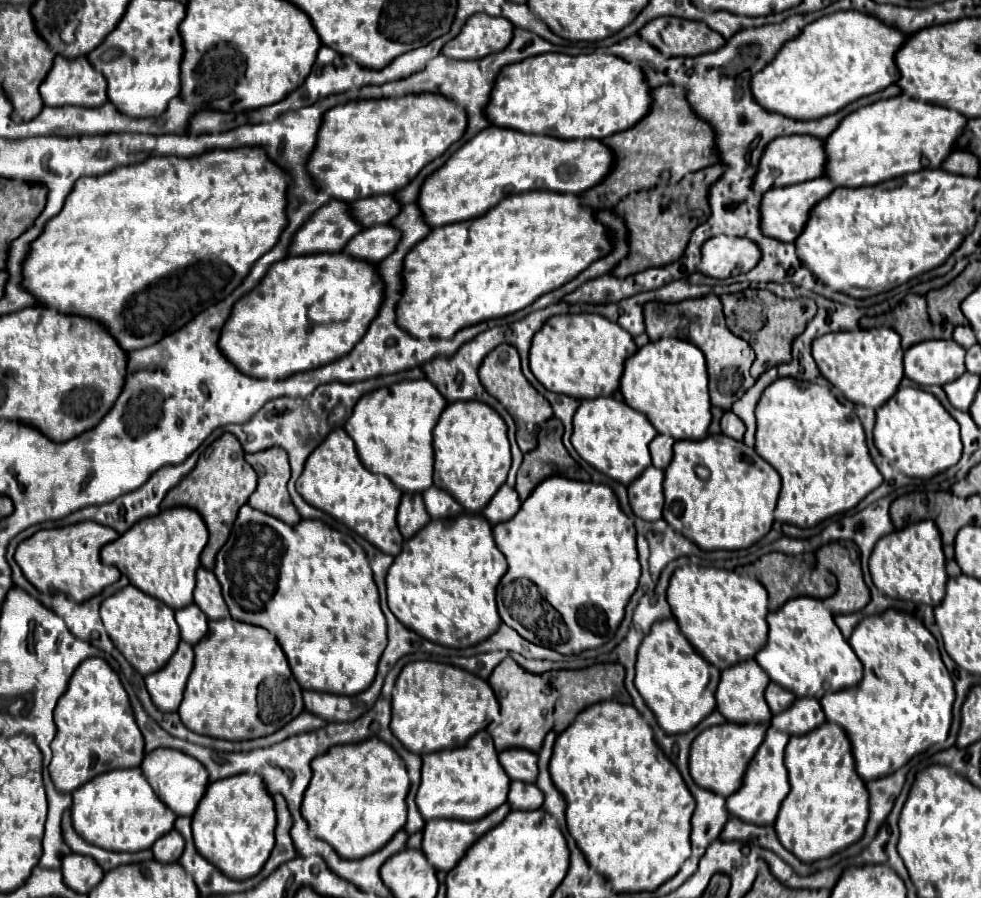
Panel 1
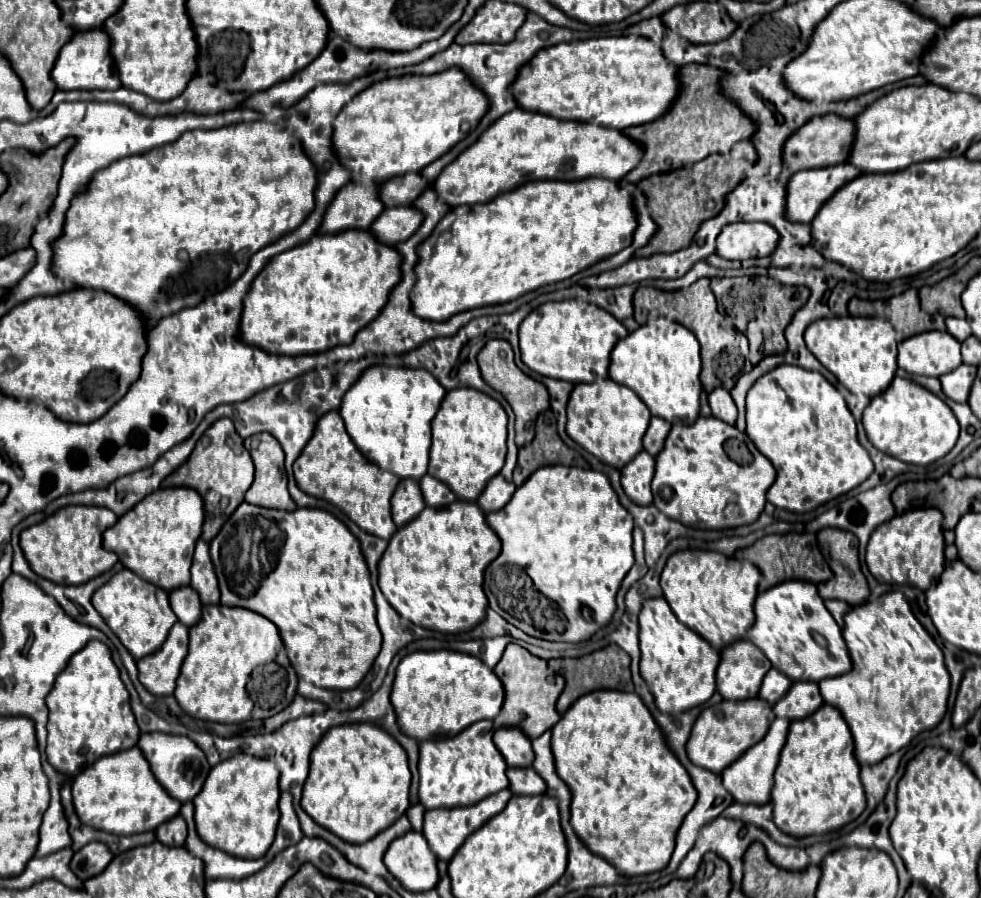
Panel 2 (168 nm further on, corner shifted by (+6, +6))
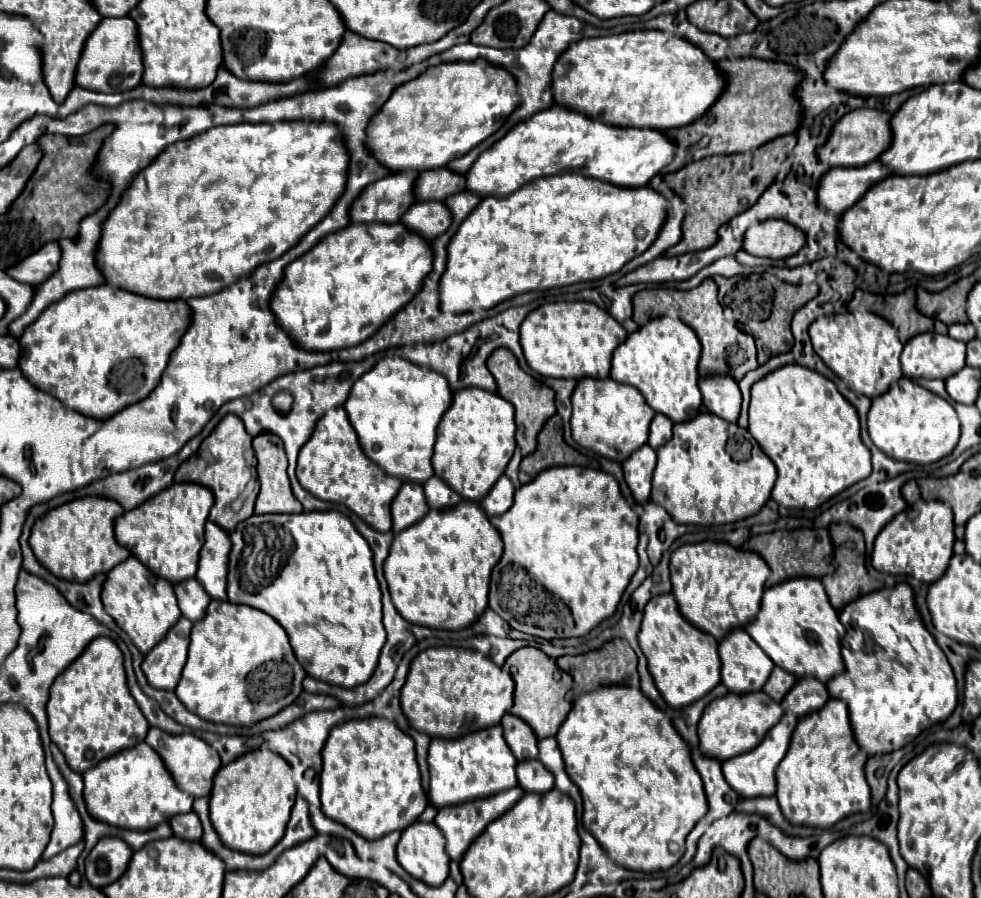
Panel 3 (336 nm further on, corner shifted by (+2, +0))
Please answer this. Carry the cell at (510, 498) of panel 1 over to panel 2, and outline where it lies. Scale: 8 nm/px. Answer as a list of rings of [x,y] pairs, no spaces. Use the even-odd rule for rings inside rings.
[[[495,475],[487,483],[487,487],[483,489],[483,493],[479,495],[477,505],[483,509],[483,513],[499,511],[499,509],[503,509],[509,503],[513,491],[515,491],[515,485],[513,483],[505,481],[501,475]]]

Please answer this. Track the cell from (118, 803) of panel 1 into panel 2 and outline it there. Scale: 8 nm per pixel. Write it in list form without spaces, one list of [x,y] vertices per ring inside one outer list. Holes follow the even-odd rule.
[[[139,747],[127,749],[127,753],[111,753],[101,757],[95,761],[95,765],[91,765],[91,769],[79,773],[79,777],[73,779],[73,805],[85,825],[115,835],[153,831],[163,821],[175,817],[181,809],[181,803],[167,795],[167,791],[155,779]]]

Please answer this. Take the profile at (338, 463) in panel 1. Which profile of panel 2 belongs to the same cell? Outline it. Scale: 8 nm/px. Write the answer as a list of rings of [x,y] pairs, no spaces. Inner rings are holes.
[[[337,411],[321,417],[319,425],[315,427],[315,437],[311,437],[307,449],[303,449],[299,461],[293,465],[293,475],[299,489],[303,489],[307,495],[337,505],[363,531],[369,531],[381,539],[391,539],[391,535],[397,531],[391,519],[391,493],[395,493],[399,477],[379,469],[359,453]]]

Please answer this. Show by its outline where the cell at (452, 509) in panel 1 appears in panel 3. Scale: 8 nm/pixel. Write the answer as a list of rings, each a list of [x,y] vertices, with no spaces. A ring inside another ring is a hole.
[[[431,477],[425,485],[425,497],[431,509],[443,509],[443,507],[455,507],[455,503],[461,501],[461,497],[451,491],[451,487],[447,487],[447,483],[443,483],[443,479],[439,477]]]

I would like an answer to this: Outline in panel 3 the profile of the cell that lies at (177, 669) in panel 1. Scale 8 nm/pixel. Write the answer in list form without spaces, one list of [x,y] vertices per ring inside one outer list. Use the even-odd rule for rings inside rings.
[[[179,619],[175,627],[165,635],[165,639],[151,649],[143,659],[143,673],[151,687],[173,691],[179,683],[181,671],[187,661],[187,647],[189,647],[189,633],[191,633],[189,619]]]

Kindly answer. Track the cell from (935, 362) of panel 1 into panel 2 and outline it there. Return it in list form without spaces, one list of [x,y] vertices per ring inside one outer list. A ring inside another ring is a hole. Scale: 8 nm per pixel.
[[[941,331],[919,333],[899,343],[897,363],[911,375],[941,377],[961,365],[961,343]]]

